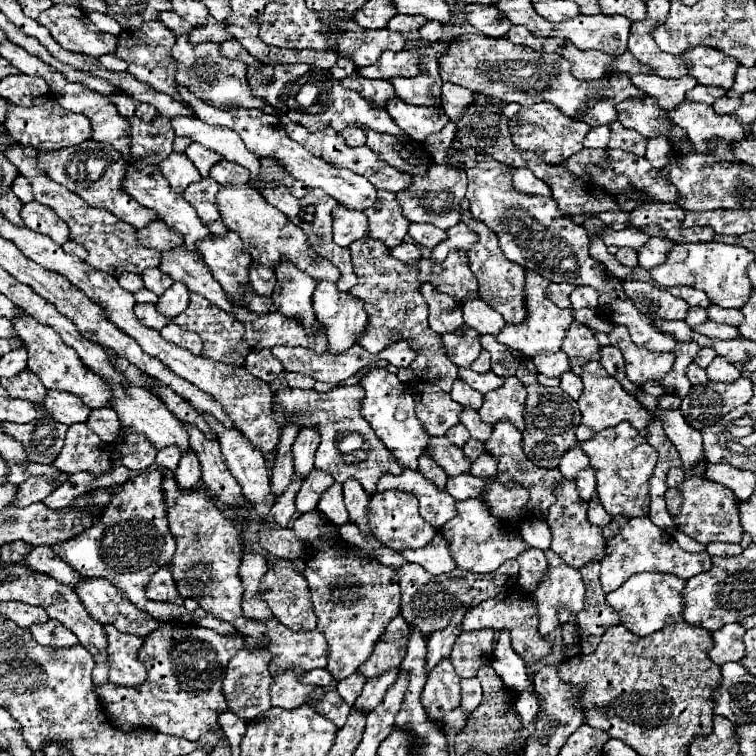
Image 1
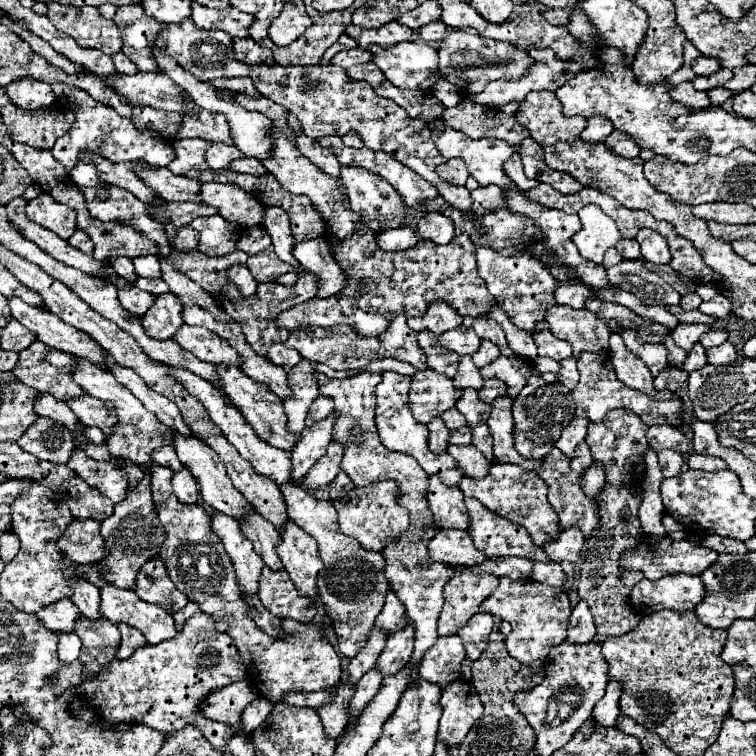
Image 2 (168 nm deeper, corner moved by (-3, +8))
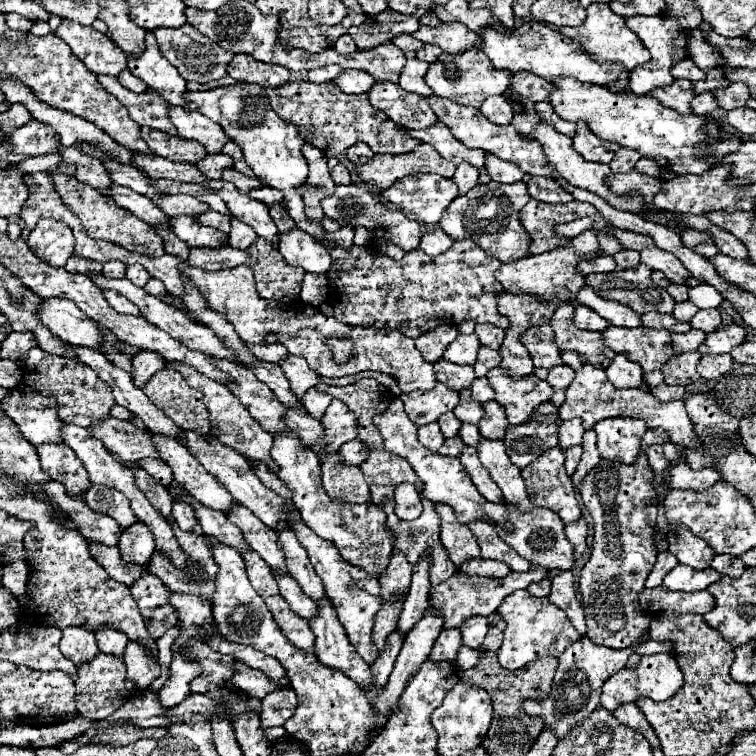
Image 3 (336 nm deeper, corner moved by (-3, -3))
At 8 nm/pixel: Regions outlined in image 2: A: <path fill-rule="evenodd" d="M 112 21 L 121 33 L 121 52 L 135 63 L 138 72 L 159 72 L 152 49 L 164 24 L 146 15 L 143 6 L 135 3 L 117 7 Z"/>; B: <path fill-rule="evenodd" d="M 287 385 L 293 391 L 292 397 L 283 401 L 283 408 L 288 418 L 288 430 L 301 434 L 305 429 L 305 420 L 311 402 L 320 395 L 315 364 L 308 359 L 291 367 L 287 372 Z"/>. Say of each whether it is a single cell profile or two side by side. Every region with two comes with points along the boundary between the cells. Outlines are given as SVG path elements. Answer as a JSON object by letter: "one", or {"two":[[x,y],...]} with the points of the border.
{"A":"one","B":"one"}

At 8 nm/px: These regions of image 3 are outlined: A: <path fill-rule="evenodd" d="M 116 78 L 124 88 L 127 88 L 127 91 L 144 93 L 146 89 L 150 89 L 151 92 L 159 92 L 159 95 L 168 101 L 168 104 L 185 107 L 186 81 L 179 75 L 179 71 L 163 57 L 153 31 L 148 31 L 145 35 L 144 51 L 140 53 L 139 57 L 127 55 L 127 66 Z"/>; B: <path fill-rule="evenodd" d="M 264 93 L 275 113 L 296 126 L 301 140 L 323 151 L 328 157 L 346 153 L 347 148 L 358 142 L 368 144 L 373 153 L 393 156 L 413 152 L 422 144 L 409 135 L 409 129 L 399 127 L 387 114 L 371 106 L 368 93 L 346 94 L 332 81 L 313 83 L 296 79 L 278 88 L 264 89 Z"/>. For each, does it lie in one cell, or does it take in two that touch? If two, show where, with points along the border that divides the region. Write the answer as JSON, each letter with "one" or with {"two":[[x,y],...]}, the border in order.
{"A":{"two":[[126,66],[137,76],[148,88]]},"B":"one"}

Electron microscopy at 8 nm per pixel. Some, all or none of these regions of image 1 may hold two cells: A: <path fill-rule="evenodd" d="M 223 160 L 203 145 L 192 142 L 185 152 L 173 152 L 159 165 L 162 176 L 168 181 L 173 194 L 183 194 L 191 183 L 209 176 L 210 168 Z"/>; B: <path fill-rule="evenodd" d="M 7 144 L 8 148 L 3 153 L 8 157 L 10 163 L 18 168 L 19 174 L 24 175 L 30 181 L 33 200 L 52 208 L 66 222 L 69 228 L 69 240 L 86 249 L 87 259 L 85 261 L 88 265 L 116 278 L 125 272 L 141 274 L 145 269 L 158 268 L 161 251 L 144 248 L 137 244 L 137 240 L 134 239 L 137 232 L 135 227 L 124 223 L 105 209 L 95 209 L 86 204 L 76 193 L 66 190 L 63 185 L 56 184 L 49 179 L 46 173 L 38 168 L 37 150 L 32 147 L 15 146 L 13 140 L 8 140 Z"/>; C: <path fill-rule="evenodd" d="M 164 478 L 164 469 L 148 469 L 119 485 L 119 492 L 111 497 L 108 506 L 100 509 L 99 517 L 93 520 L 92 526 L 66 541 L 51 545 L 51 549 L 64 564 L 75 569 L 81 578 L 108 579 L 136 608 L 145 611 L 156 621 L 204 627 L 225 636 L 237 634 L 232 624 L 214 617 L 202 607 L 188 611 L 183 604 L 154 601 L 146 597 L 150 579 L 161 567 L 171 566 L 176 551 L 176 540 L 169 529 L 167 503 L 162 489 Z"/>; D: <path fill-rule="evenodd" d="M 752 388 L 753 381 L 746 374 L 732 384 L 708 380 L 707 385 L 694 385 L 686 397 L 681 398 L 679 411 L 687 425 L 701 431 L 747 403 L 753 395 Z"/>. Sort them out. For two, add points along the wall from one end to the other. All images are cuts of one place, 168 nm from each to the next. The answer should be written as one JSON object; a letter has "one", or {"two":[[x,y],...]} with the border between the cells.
{"A":{"two":[[185,152],[185,155],[202,178]]},"B":"one","C":"one","D":"one"}

